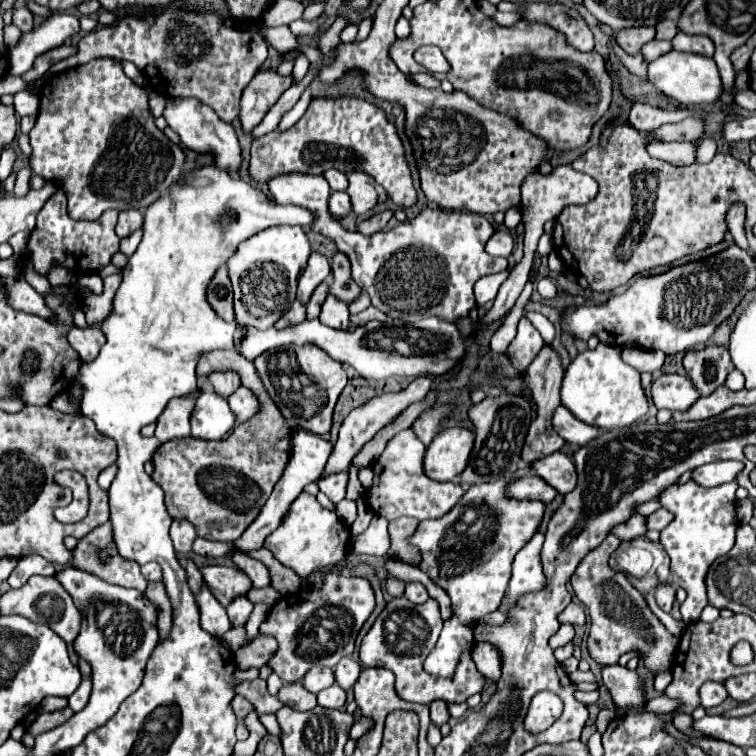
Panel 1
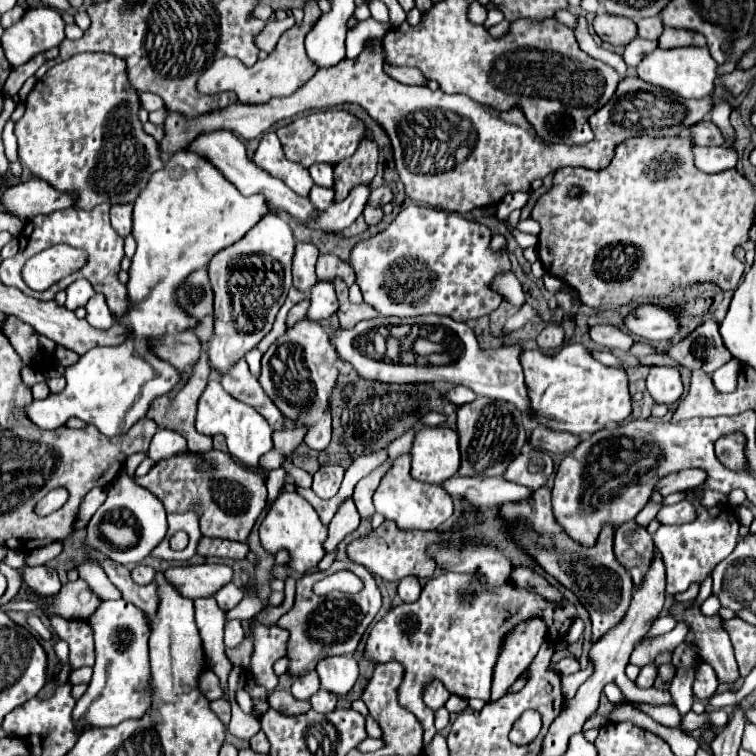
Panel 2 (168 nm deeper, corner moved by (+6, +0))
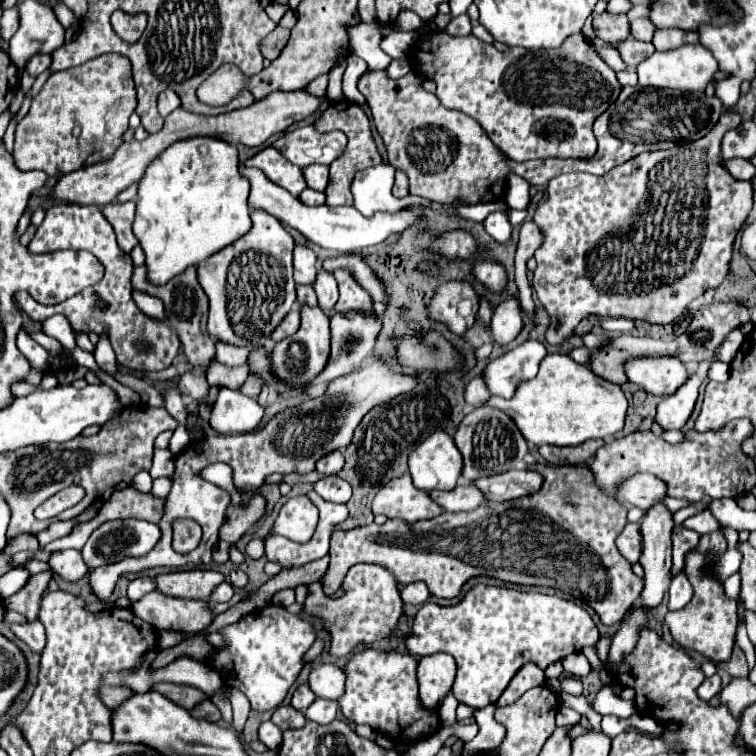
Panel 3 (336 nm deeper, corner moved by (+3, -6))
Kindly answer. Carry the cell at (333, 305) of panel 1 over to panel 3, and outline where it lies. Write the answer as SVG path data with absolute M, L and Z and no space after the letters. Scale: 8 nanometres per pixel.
M319 270L313 288L315 288L321 310L331 310L337 304L339 292L337 292L337 282L335 282L333 274L329 274L325 270Z

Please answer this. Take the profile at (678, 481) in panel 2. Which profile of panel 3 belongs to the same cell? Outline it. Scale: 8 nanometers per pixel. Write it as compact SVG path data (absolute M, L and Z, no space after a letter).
M637 474L637 478L629 478L621 490L617 490L615 498L625 504L633 504L639 508L649 508L661 504L667 496L667 484L653 474Z

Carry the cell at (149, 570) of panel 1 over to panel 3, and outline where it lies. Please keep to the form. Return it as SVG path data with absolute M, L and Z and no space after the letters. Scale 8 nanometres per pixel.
M147 576L135 578L135 580L129 584L129 588L127 588L127 598L129 598L131 602L135 602L135 600L143 598L145 594L153 592L155 588L157 588L157 586L155 586L155 580L151 580L151 578L147 578Z

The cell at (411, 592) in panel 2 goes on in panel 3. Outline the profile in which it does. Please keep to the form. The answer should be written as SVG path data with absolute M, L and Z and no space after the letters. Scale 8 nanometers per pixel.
M413 582L401 588L401 598L405 604L425 604L429 600L431 592L423 582Z

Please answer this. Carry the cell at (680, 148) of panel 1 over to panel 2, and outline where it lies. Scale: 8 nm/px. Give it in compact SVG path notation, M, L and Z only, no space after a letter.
M694 146L694 160L696 160L696 166L702 172L716 174L716 172L722 172L722 170L736 168L738 152L734 148L718 148L718 146L702 148L702 146Z

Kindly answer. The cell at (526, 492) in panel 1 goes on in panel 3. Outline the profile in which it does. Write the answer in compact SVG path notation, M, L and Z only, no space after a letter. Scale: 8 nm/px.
M457 484L453 490L443 492L443 490L431 490L429 492L431 500L435 500L439 506L443 506L447 512L469 512L479 508L481 504L487 502L485 494L473 484Z

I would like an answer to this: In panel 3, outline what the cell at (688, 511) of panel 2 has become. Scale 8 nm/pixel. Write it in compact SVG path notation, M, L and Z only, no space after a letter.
M703 510L703 512L687 518L683 522L683 526L687 526L689 530L695 530L699 534L707 534L709 530L717 530L719 528L719 522L713 518L713 514L705 514L705 510Z

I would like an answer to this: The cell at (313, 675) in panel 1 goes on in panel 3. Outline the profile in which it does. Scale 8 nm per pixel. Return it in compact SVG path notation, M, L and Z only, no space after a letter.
M299 684L297 686L297 690L293 692L293 698L291 698L291 706L293 708L297 708L297 710L307 710L311 704L313 704L313 700L315 700L317 696L313 694L313 690L307 686L307 684Z

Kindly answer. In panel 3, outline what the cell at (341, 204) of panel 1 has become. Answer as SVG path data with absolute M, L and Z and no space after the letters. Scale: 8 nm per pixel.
M305 188L305 190L299 194L299 198L301 198L301 202L305 202L305 204L309 204L309 206L321 206L321 204L325 204L325 192L309 190L309 188Z

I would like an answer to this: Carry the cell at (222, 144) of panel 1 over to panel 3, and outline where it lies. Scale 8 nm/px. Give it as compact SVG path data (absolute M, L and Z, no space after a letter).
M239 162L239 172L251 184L249 208L253 208L253 210L261 208L261 210L269 212L271 216L281 220L285 226L299 230L313 244L317 244L321 248L327 248L327 250L335 250L339 254L357 252L365 246L375 246L375 244L383 242L385 238L389 238L393 234L399 234L407 226L417 222L417 214L409 212L409 210L401 210L401 212L395 212L395 214L375 214L373 218L363 218L361 214L357 214L357 210L353 210L353 206L339 206L339 208L307 206L299 198L289 194L285 188L269 182L269 178L265 178L265 174L261 170L247 168L243 162Z

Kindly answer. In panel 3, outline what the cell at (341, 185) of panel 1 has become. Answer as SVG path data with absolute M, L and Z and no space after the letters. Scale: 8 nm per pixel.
M313 164L313 166L303 168L303 174L305 174L305 180L307 180L307 186L313 188L313 190L323 192L329 184L329 166Z

